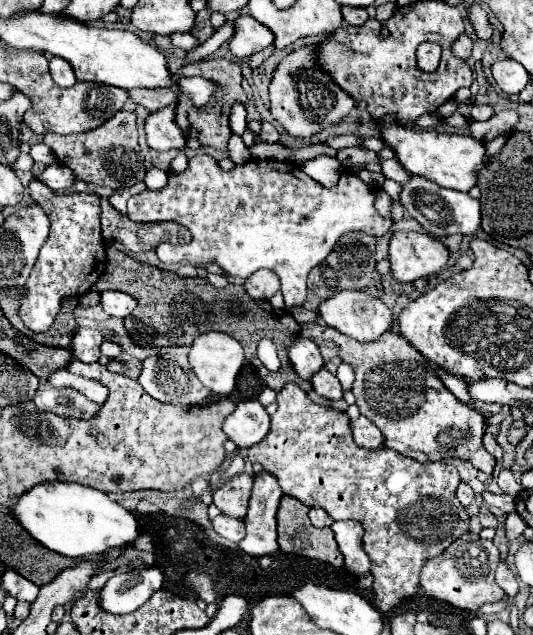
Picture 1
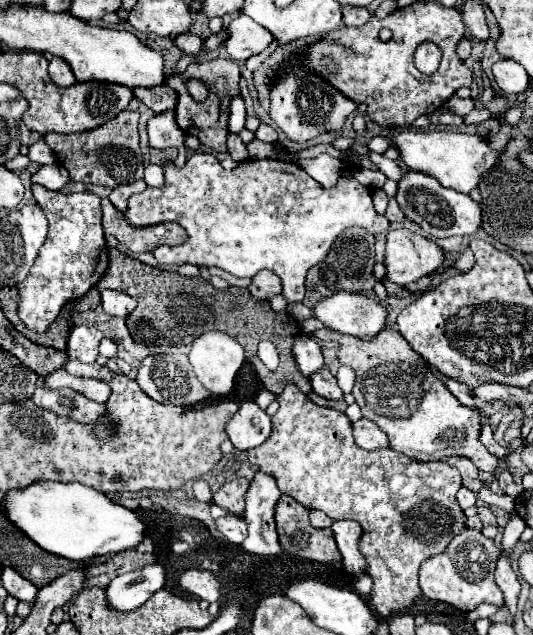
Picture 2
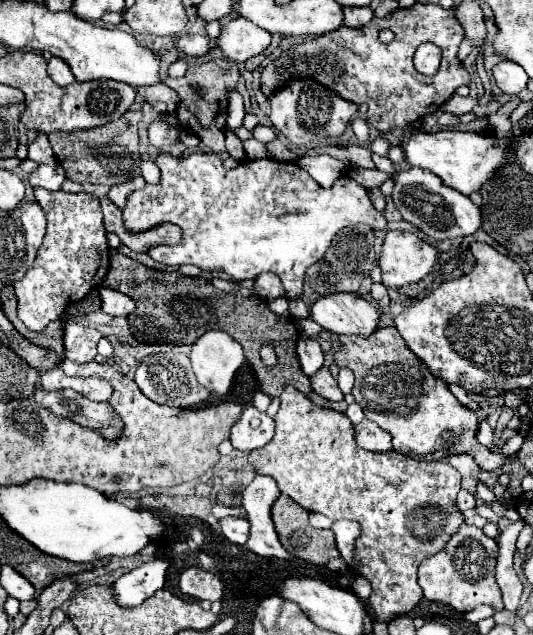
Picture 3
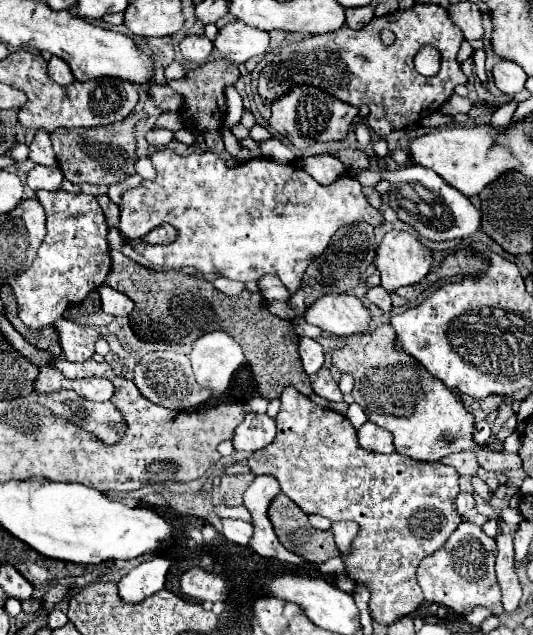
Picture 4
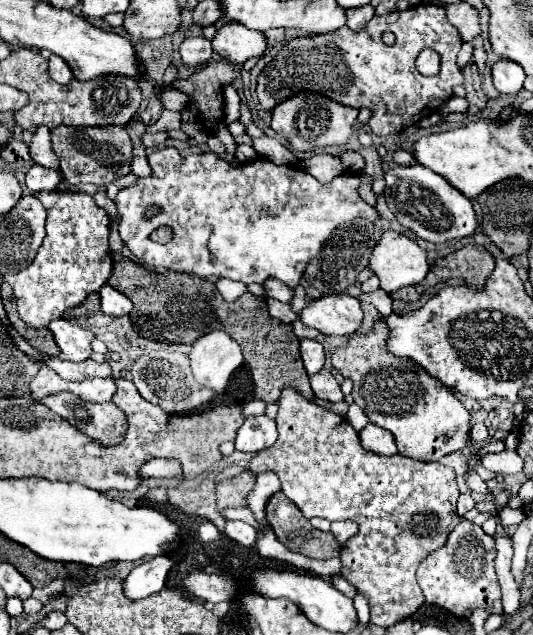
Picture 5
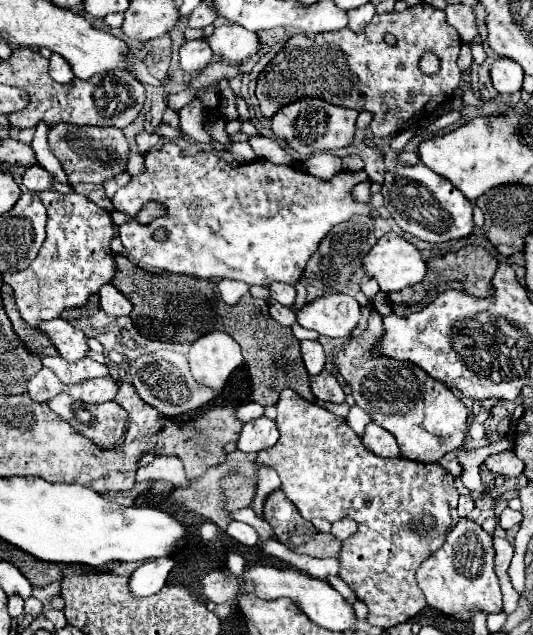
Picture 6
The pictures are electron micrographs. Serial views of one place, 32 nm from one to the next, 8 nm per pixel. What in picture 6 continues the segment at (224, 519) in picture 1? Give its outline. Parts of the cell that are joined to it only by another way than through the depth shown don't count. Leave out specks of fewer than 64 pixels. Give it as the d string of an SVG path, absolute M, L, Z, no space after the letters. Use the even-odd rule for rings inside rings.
M232 522L226 532L228 532L228 536L232 536L234 540L238 540L244 546L254 546L258 542L256 530L244 522Z

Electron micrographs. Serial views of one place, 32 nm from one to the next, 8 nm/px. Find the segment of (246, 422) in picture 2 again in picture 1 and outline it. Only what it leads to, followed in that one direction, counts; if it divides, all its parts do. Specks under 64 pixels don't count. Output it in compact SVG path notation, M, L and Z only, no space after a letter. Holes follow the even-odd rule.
M256 400L240 402L226 418L224 432L236 448L250 448L252 444L260 444L260 440L270 432L270 416Z

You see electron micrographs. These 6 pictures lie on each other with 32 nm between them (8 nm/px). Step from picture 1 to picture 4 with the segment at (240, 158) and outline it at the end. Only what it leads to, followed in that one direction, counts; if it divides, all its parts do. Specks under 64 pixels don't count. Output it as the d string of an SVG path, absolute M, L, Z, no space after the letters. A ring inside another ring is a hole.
M222 126L222 130L220 130L220 134L222 134L222 140L224 140L224 146L226 146L226 152L230 154L230 156L238 156L238 152L240 152L240 142L234 138L234 134L226 128L226 126Z

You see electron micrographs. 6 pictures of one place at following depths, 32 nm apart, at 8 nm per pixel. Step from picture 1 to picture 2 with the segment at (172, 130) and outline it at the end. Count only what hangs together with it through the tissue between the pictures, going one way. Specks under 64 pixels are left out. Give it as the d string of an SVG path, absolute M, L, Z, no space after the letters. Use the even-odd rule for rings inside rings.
M162 112L148 122L148 140L152 148L182 148L182 132L174 120L174 112Z

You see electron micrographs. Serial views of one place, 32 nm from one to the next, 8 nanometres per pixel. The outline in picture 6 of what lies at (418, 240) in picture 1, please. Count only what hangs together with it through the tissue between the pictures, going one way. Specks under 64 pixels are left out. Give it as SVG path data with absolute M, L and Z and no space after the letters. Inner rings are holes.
M390 232L364 256L362 270L368 278L376 278L380 290L388 294L418 284L426 274L426 262L410 242Z

